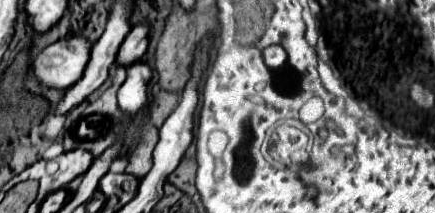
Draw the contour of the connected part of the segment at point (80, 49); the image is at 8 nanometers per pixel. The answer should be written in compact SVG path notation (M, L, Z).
M75 35L75 37L65 37L59 39L57 43L45 47L33 61L33 71L39 77L41 83L45 83L47 87L61 87L67 89L71 85L75 85L75 81L79 81L79 77L83 77L83 69L87 67L87 61L91 59L91 41L83 35Z

